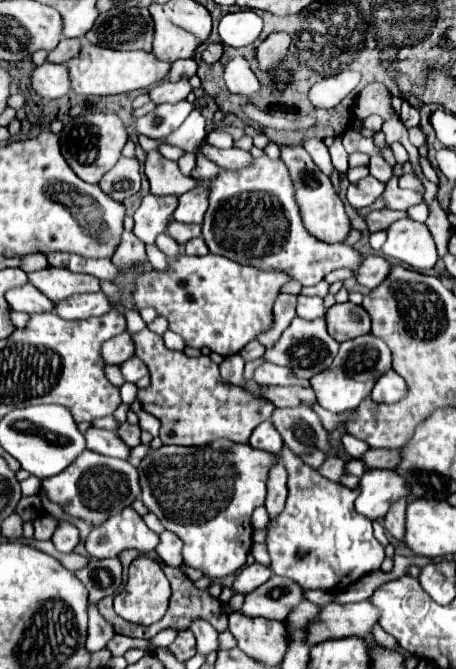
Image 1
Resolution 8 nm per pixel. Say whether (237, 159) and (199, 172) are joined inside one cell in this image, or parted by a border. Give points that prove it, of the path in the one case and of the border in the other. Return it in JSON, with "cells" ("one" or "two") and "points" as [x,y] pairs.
{"cells":"two","points":[[196,156],[203,155],[204,158],[210,159],[213,163],[215,163],[215,165],[218,165],[220,169]]}

